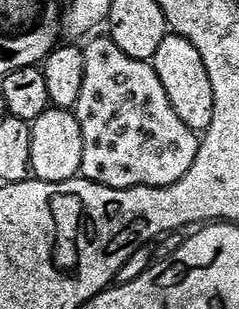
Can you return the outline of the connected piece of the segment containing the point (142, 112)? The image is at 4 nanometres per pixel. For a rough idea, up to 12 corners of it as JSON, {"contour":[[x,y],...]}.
{"contour":[[83,48],[79,174],[169,187],[200,139],[151,62]]}

